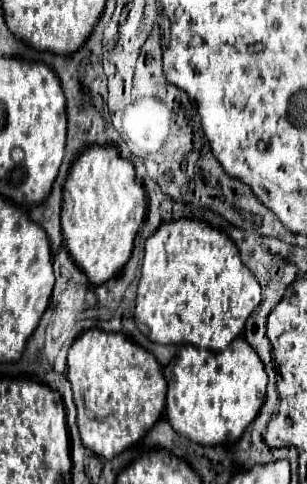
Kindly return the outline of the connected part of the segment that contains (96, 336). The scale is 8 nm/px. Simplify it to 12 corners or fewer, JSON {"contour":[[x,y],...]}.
{"contour":[[122,333],[68,351],[82,443],[114,459],[162,417],[162,367]]}

